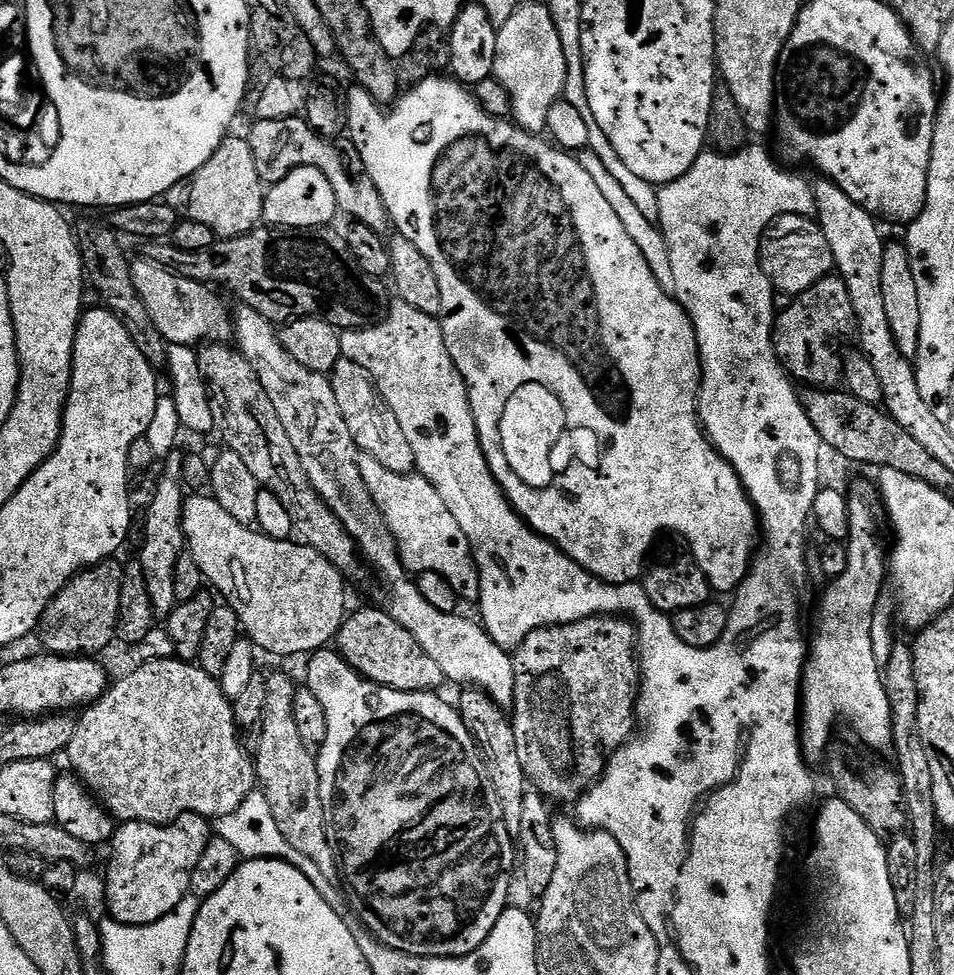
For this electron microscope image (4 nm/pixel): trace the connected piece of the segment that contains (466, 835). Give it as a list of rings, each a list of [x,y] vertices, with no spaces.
[[[331,647],[321,648],[318,659],[320,672],[310,673],[306,686],[314,694],[314,698],[322,702],[322,710],[326,710],[326,742],[316,756],[316,765],[322,794],[322,810],[326,818],[326,838],[334,850],[338,880],[349,909],[380,943],[396,952],[404,953],[405,956],[465,956],[478,950],[478,946],[482,946],[482,942],[486,942],[486,938],[494,930],[505,908],[509,907],[508,891],[512,888],[512,867],[515,864],[517,867],[518,864],[518,848],[514,837],[508,832],[502,806],[490,798],[486,777],[478,763],[476,744],[466,730],[459,711],[453,705],[451,708],[442,697],[436,696],[440,694],[435,691],[399,692],[393,688],[381,688],[379,684],[359,676],[344,661],[339,651]]]

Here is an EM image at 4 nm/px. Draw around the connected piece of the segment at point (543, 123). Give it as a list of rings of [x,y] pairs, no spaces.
[[[526,2],[506,18],[504,24],[499,25],[496,33],[496,70],[494,78],[506,86],[512,102],[511,119],[522,130],[543,133],[548,127],[550,106],[554,106],[563,97],[568,67],[566,54],[562,50],[562,38],[558,38],[558,26],[554,26],[554,18],[543,2]]]

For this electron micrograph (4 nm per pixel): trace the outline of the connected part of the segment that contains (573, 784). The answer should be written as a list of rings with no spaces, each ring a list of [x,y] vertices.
[[[598,616],[580,620],[577,624],[565,624],[555,628],[540,628],[537,632],[528,633],[527,639],[515,649],[512,656],[514,666],[514,698],[510,709],[510,723],[514,730],[514,742],[518,750],[518,762],[522,762],[525,781],[541,796],[549,801],[561,800],[568,806],[575,805],[583,798],[597,780],[604,774],[608,758],[617,752],[622,745],[632,739],[638,728],[636,719],[636,701],[640,694],[640,661],[638,659],[638,629],[631,620],[620,616]]]

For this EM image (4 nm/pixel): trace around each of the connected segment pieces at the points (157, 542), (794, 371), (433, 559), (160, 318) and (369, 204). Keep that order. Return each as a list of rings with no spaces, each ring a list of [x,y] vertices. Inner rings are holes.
[[[175,450],[163,461],[164,473],[156,484],[156,493],[148,504],[148,513],[144,516],[142,533],[144,544],[138,549],[138,563],[142,566],[142,574],[146,578],[146,591],[150,594],[150,606],[157,618],[166,618],[175,610],[174,598],[174,566],[178,566],[178,558],[185,555],[184,542],[184,501],[185,489],[182,487],[182,466],[185,453]]]
[[[831,274],[791,302],[793,304],[776,317],[776,329],[772,335],[776,357],[793,381],[809,388],[835,389],[843,377],[843,362],[838,350],[836,352],[836,340],[851,332],[853,335],[857,327],[848,287],[839,275]]]
[[[361,455],[359,462],[362,478],[366,482],[386,526],[394,534],[396,544],[400,548],[400,561],[403,562],[409,573],[433,572],[446,578],[446,582],[450,582],[450,586],[456,591],[456,595],[461,601],[479,601],[480,571],[476,569],[476,559],[472,557],[472,547],[466,534],[462,534],[462,526],[458,526],[454,514],[450,514],[450,510],[446,510],[446,502],[442,502],[438,490],[434,490],[434,486],[425,476],[419,474],[403,476],[394,470],[386,470],[386,466],[382,466],[382,462],[378,462],[378,458],[373,456]]]
[[[139,259],[131,261],[134,290],[138,290],[138,298],[142,298],[142,306],[146,306],[150,322],[158,326],[158,334],[162,334],[168,344],[200,346],[205,342],[223,344],[233,339],[234,324],[230,312],[220,305],[219,298],[215,296],[217,293],[209,285],[187,280],[176,272],[167,272],[153,260]]]
[[[296,114],[282,120],[257,119],[254,124],[246,132],[246,139],[254,154],[254,166],[265,185],[282,182],[282,178],[286,178],[296,168],[317,168],[319,172],[326,174],[326,182],[330,182],[330,187],[334,189],[339,211],[343,215],[345,212],[349,221],[370,226],[370,230],[381,234],[389,231],[390,221],[382,202],[382,194],[378,194],[378,186],[374,186],[351,139],[344,138],[337,142],[327,136],[319,136]]]

